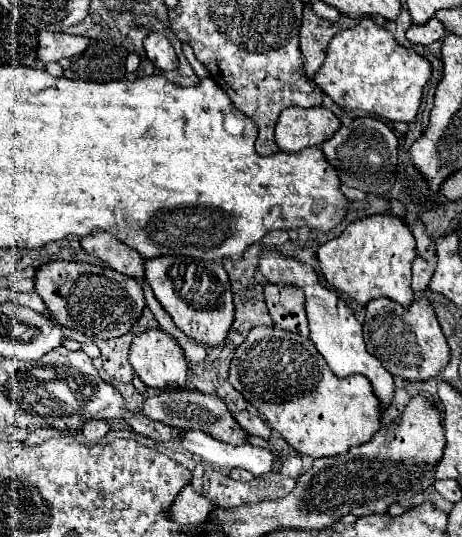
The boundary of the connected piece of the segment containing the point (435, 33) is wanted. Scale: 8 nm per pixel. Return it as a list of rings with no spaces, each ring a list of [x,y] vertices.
[[[430,18],[426,24],[418,26],[418,24],[412,24],[408,30],[406,30],[406,38],[412,42],[412,44],[420,44],[420,46],[428,46],[436,40],[440,40],[444,36],[444,26],[436,20],[436,18]]]

